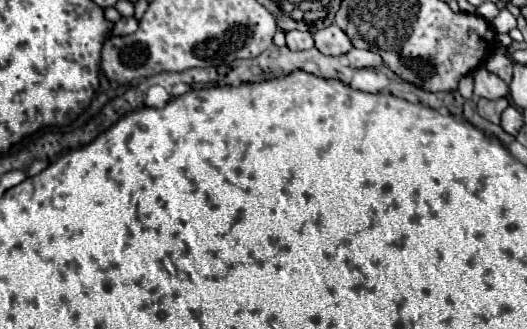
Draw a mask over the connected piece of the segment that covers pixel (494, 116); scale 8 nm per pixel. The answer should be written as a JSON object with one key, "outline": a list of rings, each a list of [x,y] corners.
{"outline":[[[480,98],[476,110],[478,110],[478,114],[480,114],[482,118],[486,118],[488,122],[498,124],[498,122],[500,122],[500,114],[504,112],[506,106],[508,106],[508,100],[506,100],[506,98],[500,98],[500,100],[486,100],[486,98]]]}

